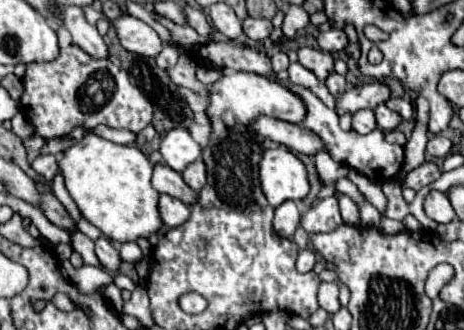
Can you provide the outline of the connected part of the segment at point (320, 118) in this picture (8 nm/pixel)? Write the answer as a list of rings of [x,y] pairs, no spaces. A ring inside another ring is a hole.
[[[287,85],[293,93],[297,93],[305,105],[307,105],[307,117],[305,121],[301,123],[303,127],[311,129],[325,145],[325,149],[329,151],[329,155],[337,161],[337,163],[345,163],[357,171],[361,171],[363,175],[367,175],[371,181],[375,183],[383,183],[383,181],[389,181],[389,179],[395,179],[399,173],[401,173],[401,167],[403,167],[403,159],[405,159],[405,151],[401,145],[393,145],[393,143],[387,143],[385,141],[385,133],[381,129],[373,129],[371,133],[367,135],[359,135],[357,131],[343,131],[339,127],[339,115],[325,107],[311,91],[307,91],[305,87],[299,87],[299,85]]]

